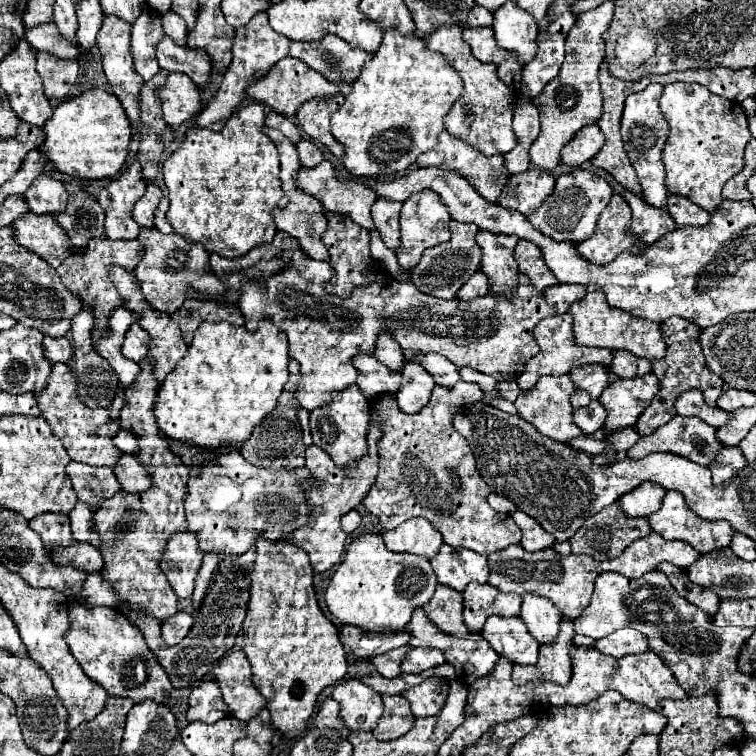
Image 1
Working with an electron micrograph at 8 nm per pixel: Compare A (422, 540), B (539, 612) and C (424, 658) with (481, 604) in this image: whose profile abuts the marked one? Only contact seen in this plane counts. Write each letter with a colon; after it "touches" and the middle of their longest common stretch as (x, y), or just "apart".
A: apart
B: touches (520, 606)
C: apart

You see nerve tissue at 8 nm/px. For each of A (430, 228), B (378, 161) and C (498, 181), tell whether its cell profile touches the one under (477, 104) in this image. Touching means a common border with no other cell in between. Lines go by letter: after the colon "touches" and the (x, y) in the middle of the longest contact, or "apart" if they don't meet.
A: apart
B: touches (453, 68)
C: touches (471, 145)

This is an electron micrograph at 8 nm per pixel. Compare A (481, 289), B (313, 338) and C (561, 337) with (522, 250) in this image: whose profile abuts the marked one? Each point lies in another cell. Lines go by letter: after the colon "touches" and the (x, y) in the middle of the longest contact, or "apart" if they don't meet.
A: apart
B: touches (534, 285)
C: apart

